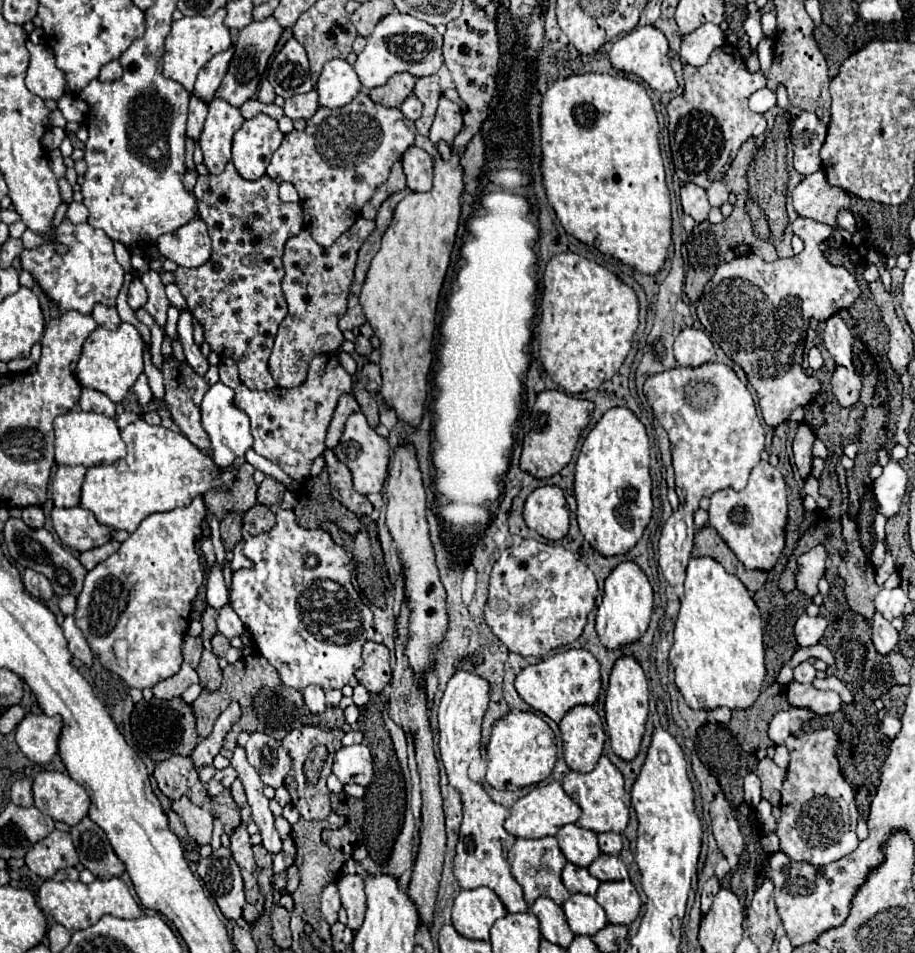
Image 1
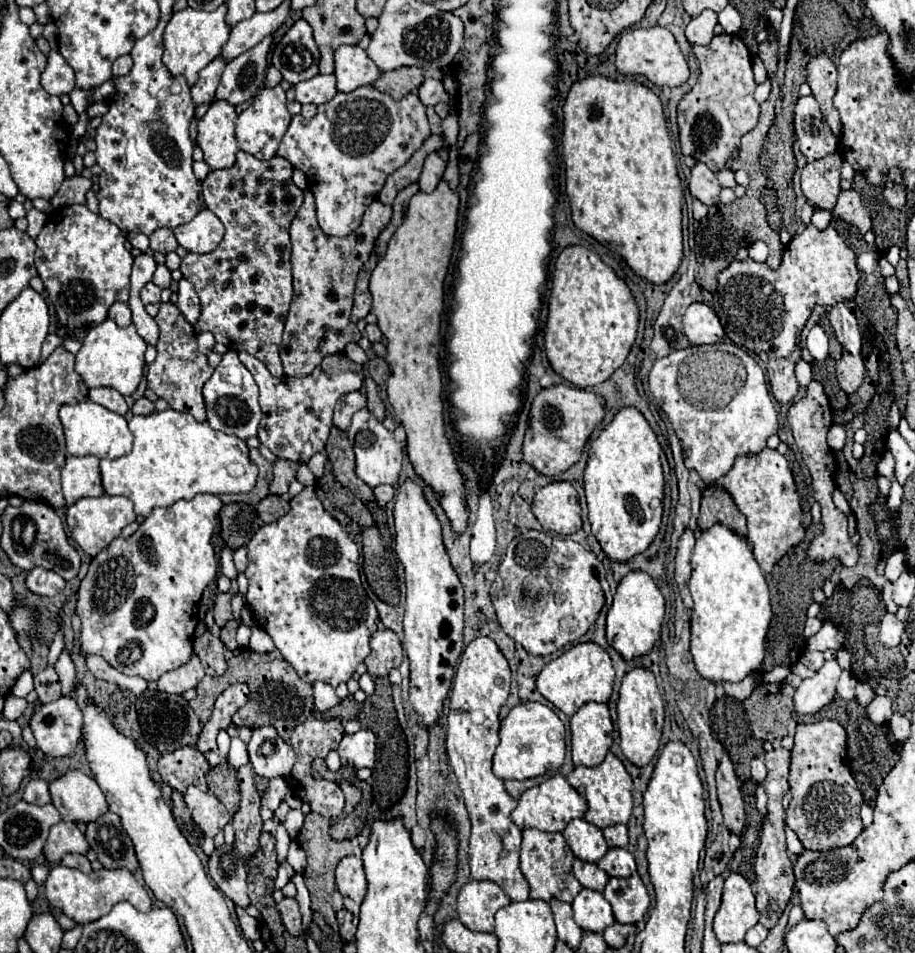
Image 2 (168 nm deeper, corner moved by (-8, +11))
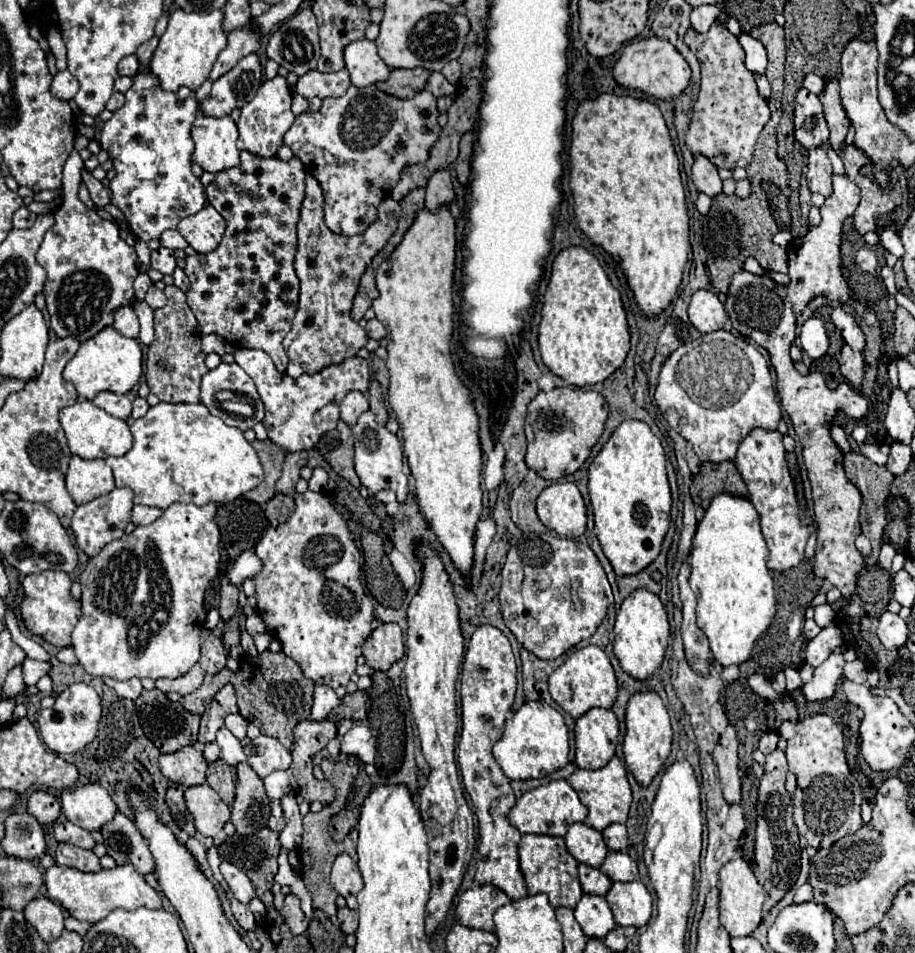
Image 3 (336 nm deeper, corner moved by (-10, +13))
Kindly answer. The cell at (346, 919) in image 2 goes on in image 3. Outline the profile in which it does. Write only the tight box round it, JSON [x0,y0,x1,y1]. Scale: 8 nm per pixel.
[338,907,358,935]

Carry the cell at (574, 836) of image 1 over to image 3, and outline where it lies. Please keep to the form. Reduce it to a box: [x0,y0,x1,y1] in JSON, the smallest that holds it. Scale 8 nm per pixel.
[564,823,608,867]

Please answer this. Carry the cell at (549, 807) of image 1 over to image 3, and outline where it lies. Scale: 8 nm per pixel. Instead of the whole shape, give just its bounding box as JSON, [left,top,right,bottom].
[508,781,588,837]

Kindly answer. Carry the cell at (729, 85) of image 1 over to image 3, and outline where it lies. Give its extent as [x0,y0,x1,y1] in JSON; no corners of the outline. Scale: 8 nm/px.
[684,19,770,171]

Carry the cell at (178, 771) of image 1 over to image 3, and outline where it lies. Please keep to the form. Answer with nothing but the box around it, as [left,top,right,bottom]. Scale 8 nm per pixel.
[158,745,208,787]

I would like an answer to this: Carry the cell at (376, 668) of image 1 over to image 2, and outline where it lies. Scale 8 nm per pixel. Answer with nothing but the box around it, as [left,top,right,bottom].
[366,629,404,677]

